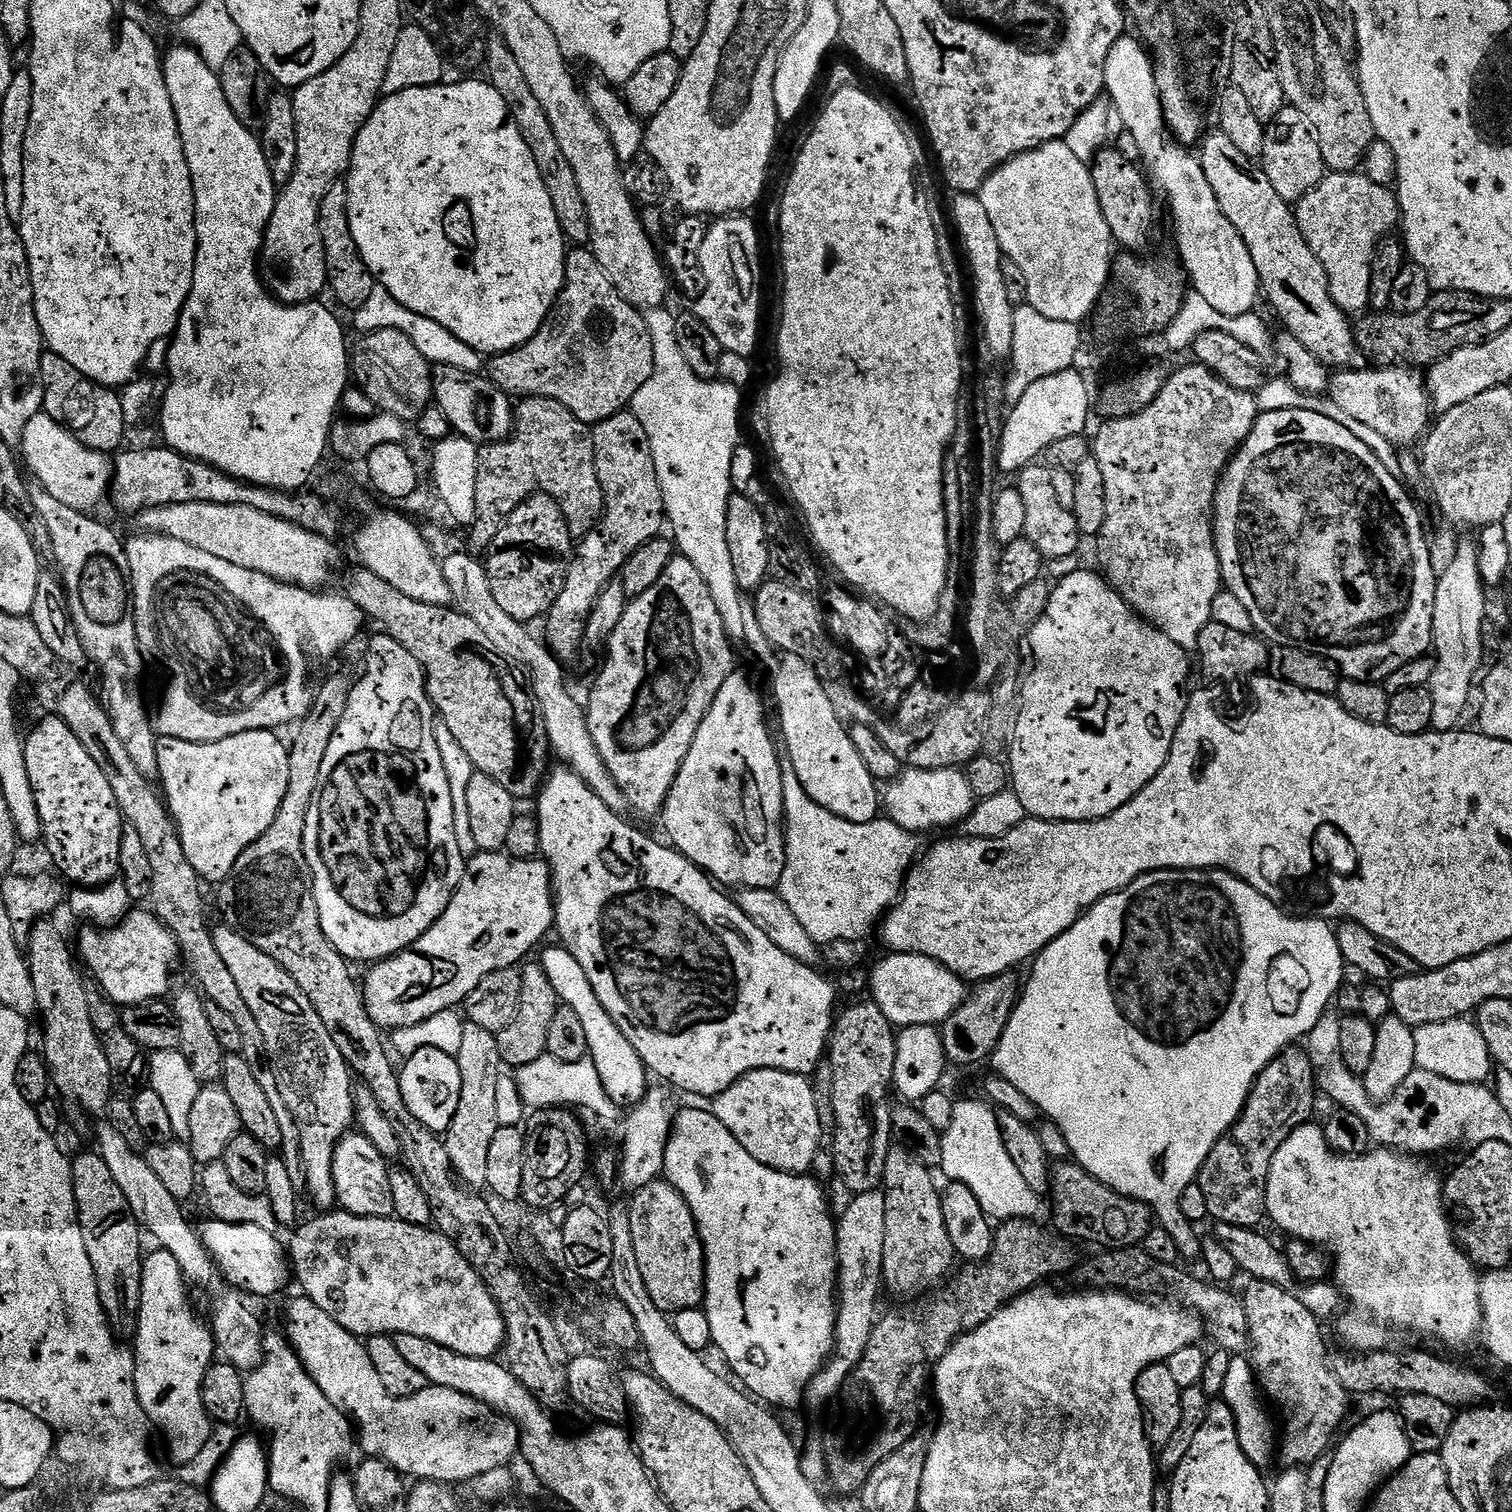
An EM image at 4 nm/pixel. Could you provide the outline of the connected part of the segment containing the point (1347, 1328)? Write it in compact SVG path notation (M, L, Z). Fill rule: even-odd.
M1309 1122L1303 1124L1282 1146L1278 1146L1278 1154L1274 1154L1274 1162L1270 1162L1270 1178L1266 1186L1266 1213L1269 1221L1273 1220L1289 1237L1305 1240L1317 1246L1330 1250L1334 1257L1334 1283L1345 1299L1351 1300L1355 1309L1352 1315L1345 1318L1340 1324L1340 1332L1349 1349L1361 1354L1366 1352L1379 1352L1387 1349L1388 1327L1401 1328L1404 1332L1417 1332L1424 1340L1437 1340L1448 1348L1460 1348L1472 1339L1481 1335L1484 1327L1482 1302L1480 1301L1481 1273L1472 1260L1464 1253L1464 1249L1456 1243L1455 1235L1444 1206L1444 1180L1434 1169L1428 1165L1424 1158L1417 1159L1412 1154L1401 1154L1395 1150L1372 1150L1362 1156L1342 1156L1337 1154L1328 1145L1324 1137L1324 1129L1319 1123Z

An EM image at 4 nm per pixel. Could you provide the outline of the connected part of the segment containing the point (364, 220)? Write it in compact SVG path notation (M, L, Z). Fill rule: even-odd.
M464 78L461 84L441 82L434 86L426 86L425 88L411 88L410 90L402 90L393 96L384 96L381 99L380 103L376 105L375 110L370 114L370 118L362 126L362 130L354 142L352 167L346 173L348 217L350 218L350 234L354 234L354 246L358 246L358 250L362 254L362 262L366 262L373 280L376 281L379 287L390 290L392 297L402 306L406 306L406 310L414 310L414 314L438 322L439 326L444 326L450 334L458 338L459 341L464 342L466 346L472 347L474 351L481 354L495 354L497 352L509 352L526 342L530 342L530 338L534 338L538 334L538 330L544 324L544 319L552 312L552 308L556 305L556 299L560 296L561 290L564 289L566 241L562 226L558 226L558 214L554 214L554 202L550 202L550 193L546 190L546 182L542 182L542 174L538 174L538 162L534 162L534 154L530 154L530 146L526 146L526 138L522 138L518 126L512 121L512 116L508 112L506 102L502 102L502 94L498 94L498 90L494 90L491 84L485 82L483 79L480 79L481 81L472 79L476 78Z

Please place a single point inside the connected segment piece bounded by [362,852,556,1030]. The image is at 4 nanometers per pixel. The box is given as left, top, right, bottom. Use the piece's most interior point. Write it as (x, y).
(503, 907)

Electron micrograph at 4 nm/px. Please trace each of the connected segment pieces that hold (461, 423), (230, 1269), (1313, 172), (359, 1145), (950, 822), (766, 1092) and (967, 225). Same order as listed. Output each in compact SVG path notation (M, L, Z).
M437 367L434 372L434 404L446 414L453 433L477 446L497 444L512 434L514 427L513 401L496 387L487 375L466 373L460 369Z
M208 1218L204 1225L198 1228L200 1240L206 1246L206 1250L212 1255L213 1261L225 1280L232 1285L233 1289L252 1296L276 1296L289 1283L294 1280L292 1261L289 1249L279 1240L279 1235L270 1230L262 1230L262 1226L250 1226L249 1224L231 1224L215 1218Z
M1286 106L1273 118L1264 130L1264 152L1260 155L1266 178L1270 178L1270 186L1274 186L1278 198L1282 198L1293 206L1299 204L1310 190L1319 186L1325 178L1326 169L1322 150L1318 150L1316 136L1312 132L1310 122L1306 122L1306 114L1296 108Z
M349 1134L340 1139L334 1154L334 1186L336 1203L343 1211L366 1218L386 1218L395 1213L389 1161L374 1150L374 1142L365 1136Z
M908 768L901 771L900 777L891 781L882 792L882 808L887 819L917 834L932 832L935 828L952 828L955 824L956 827L963 825L977 803L978 798L970 790L967 775L959 768Z
M773 1068L754 1070L736 1080L725 1092L711 1101L710 1110L742 1142L742 1147L779 1172L803 1176L812 1172L812 1163L824 1140L820 1104L816 1101L813 1081L807 1076Z
M960 194L955 199L952 212L950 208L950 220L962 249L963 259L967 267L968 264L972 267L970 284L974 289L974 308L976 304L976 316L980 319L981 330L984 331L984 340L994 355L1011 357L1016 312L1010 298L1006 298L1006 285L1002 279L1002 262L1006 257L998 246L998 234L994 234L994 226L990 226L990 218L982 206L979 195Z

